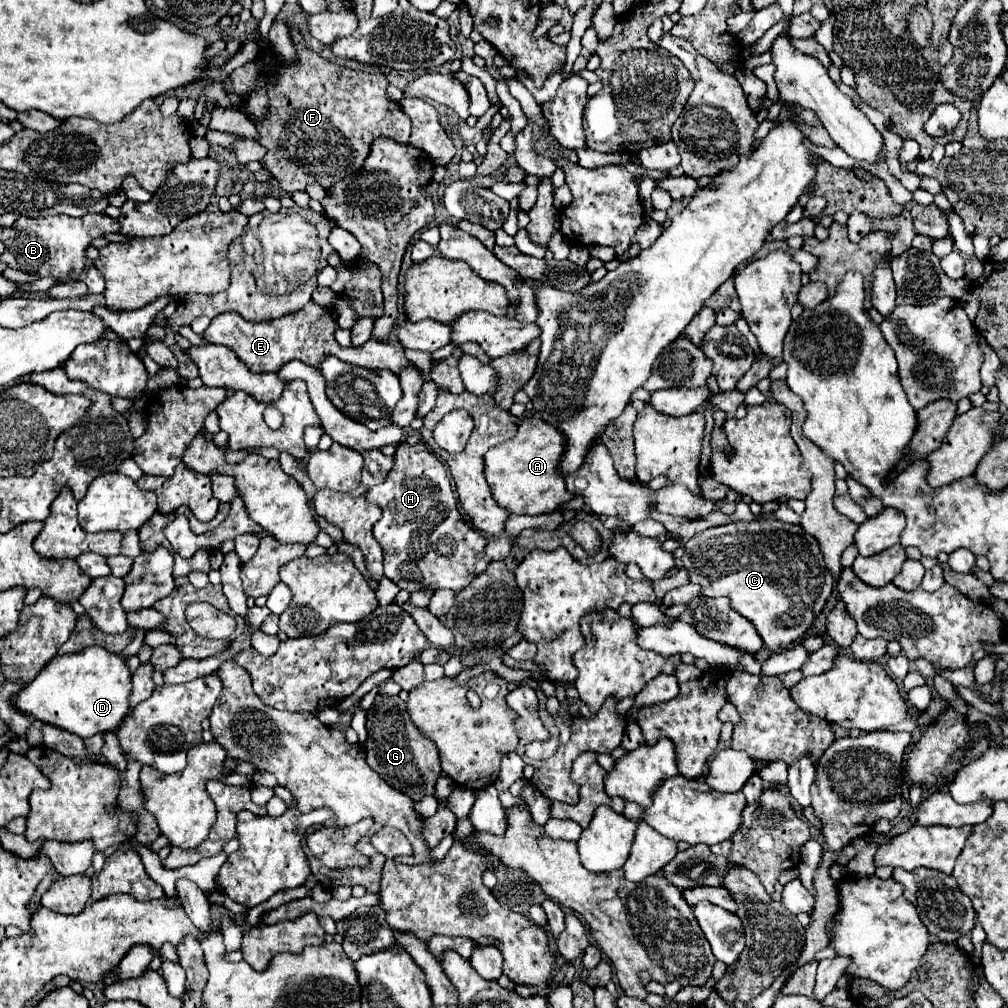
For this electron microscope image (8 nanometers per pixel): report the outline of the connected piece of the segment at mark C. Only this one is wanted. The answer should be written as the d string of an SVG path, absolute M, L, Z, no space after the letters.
M734 521L734 523L722 525L722 527L710 527L710 529L702 531L702 533L696 533L696 535L684 545L684 549L686 549L686 555L682 557L682 563L684 563L684 567L686 567L688 573L690 573L690 581L702 585L702 595L706 595L706 597L726 595L726 597L730 597L730 599L732 599L732 607L734 607L736 611L740 611L740 615L744 615L748 621L752 621L752 625L756 625L756 631L760 633L764 645L766 645L768 649L772 649L772 651L782 651L782 649L794 645L796 641L800 641L800 639L804 637L804 633L812 627L812 623L814 623L814 619L816 619L816 613L820 613L820 611L824 609L826 601L830 599L830 595L832 595L832 591L834 591L834 579L832 579L832 575L828 573L828 569L826 569L826 565L824 565L824 559L822 559L822 555L820 555L820 547L816 545L816 539L810 539L800 525L790 525L790 523L782 523L782 521Z

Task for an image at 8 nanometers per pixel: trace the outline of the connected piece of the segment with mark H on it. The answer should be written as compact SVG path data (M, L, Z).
M418 441L416 445L408 443L398 445L394 459L396 459L394 469L388 473L386 481L372 487L366 495L368 501L380 505L382 509L382 519L374 525L372 531L378 545L384 549L384 575L392 579L400 589L406 589L410 593L420 591L424 587L430 587L432 591L436 589L462 591L490 563L488 557L484 555L486 537L462 519L456 507L456 497L452 493L446 467L438 461L438 457L430 451L430 447L424 441Z

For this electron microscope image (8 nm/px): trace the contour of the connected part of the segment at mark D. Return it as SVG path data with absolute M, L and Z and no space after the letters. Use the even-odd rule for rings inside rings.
M100 645L86 647L80 653L54 657L40 675L12 697L22 713L34 715L38 721L62 727L82 739L96 733L116 729L130 711L132 675L126 661Z

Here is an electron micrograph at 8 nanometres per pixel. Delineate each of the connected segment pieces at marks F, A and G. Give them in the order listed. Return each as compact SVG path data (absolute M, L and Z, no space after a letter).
M288 27L288 33L296 49L294 61L284 61L272 45L258 51L256 61L262 65L262 75L268 81L268 111L264 119L252 121L258 131L258 143L268 149L260 163L272 173L282 191L304 191L312 183L318 183L324 189L332 187L334 183L352 175L364 165L366 157L370 155L370 145L376 137L388 137L402 145L408 143L410 119L400 109L400 103L388 99L386 75L340 67L308 49L300 29Z
M534 417L520 423L516 437L492 447L484 457L484 471L496 503L516 515L542 515L570 501L574 495L566 491L564 477L560 475L564 443L566 439L560 429Z
M376 695L374 705L368 711L366 727L368 727L368 741L364 743L364 749L366 749L368 765L390 787L406 793L414 801L434 795L436 781L442 773L440 757L436 751L436 745L424 735L420 735L420 731L412 725L410 715L406 711L406 703L400 697Z

